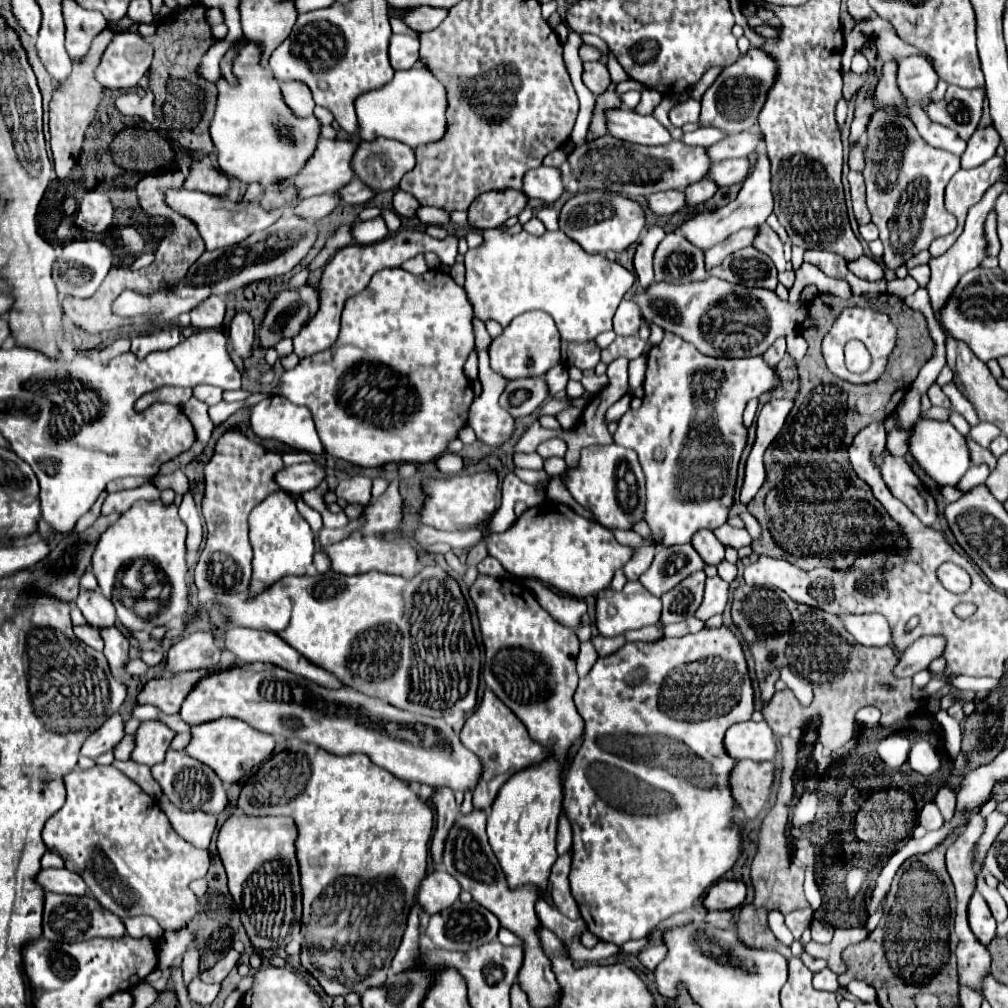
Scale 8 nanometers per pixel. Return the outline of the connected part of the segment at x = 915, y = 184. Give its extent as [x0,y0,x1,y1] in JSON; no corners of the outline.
[866,62,960,270]

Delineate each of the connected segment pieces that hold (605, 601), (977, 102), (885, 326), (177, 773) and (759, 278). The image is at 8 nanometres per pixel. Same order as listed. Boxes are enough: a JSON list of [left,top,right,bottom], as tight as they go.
[[596,582,660,636],[926,86,984,140],[822,308,896,384],[152,748,228,814],[710,246,778,290]]

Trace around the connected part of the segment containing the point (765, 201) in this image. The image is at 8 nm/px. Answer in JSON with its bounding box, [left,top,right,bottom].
[678,154,772,250]

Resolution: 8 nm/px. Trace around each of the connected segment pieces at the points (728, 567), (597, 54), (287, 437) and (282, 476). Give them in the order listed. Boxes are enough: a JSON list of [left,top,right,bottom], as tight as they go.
[[718,562,738,584],[580,44,602,62],[250,396,324,454],[276,462,326,494]]

